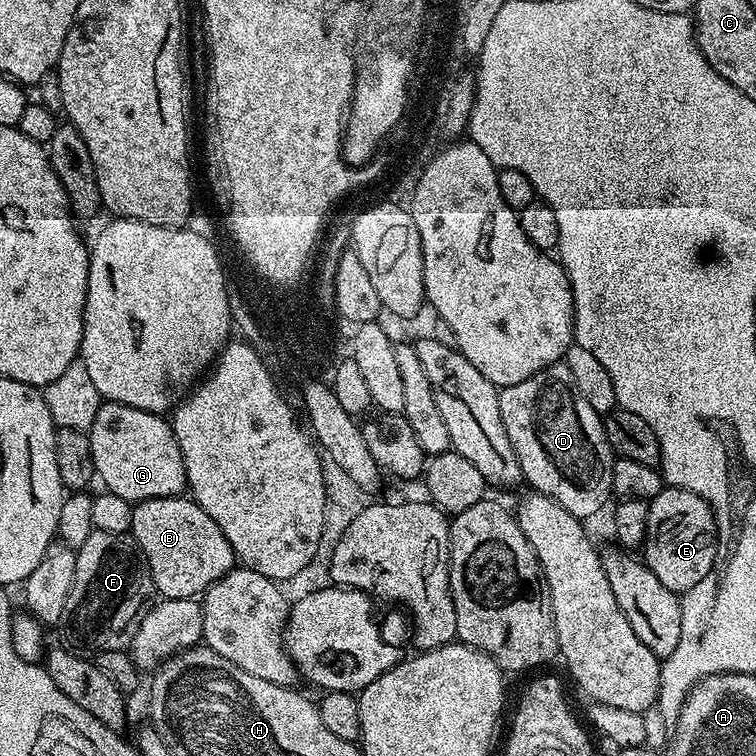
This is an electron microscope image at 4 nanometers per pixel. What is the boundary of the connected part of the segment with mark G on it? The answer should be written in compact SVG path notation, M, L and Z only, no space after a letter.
M101 403L98 414L94 418L94 426L87 431L92 461L96 467L98 480L104 483L107 491L118 494L118 498L126 498L130 502L149 500L150 498L166 498L179 496L188 487L186 466L182 462L182 450L174 438L171 423L159 412L138 410L125 404Z

